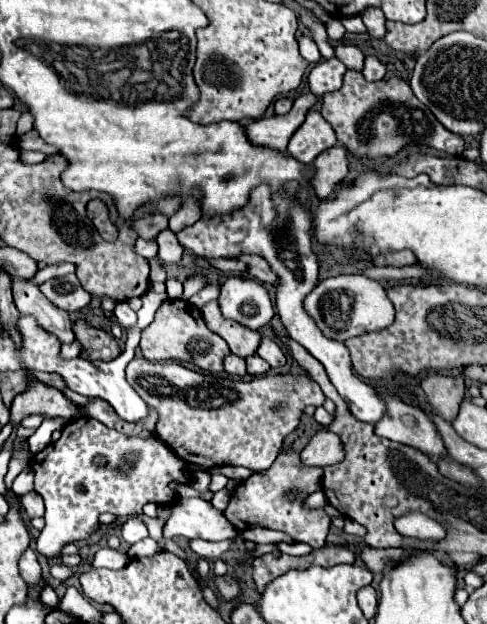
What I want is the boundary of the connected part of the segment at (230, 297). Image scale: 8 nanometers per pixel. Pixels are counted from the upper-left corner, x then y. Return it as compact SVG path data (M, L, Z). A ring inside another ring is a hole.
M229 277L223 283L219 305L227 319L233 319L249 329L267 325L275 315L269 291L259 281L245 277ZM251 303L255 303L255 309Z

